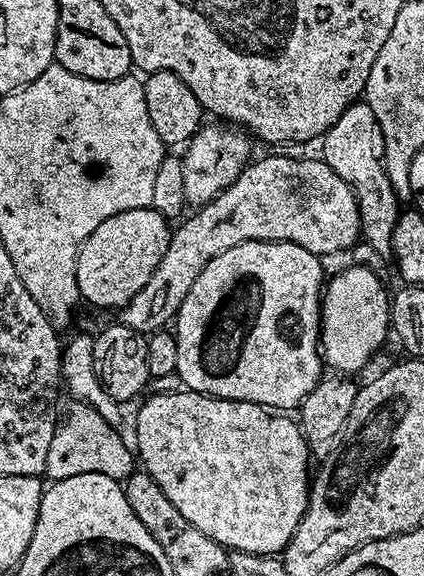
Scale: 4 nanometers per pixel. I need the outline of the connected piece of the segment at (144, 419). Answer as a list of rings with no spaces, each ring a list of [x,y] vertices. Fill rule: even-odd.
[[[187,388],[173,394],[153,393],[151,397],[143,399],[145,402],[134,417],[134,450],[139,461],[144,461],[143,469],[166,492],[170,504],[178,508],[188,525],[229,551],[279,555],[294,536],[308,507],[310,451],[299,425],[288,419],[291,417],[273,416],[253,402],[212,398]]]

